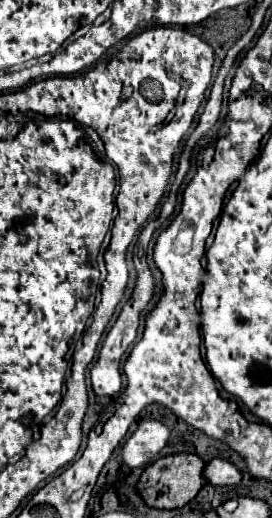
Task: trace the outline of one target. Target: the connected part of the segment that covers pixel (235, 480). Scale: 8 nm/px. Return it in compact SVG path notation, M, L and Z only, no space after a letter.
M214 458L212 462L208 462L204 476L214 486L240 484L240 480L242 480L242 472L238 470L238 466L234 466L230 460L224 460L224 458Z

